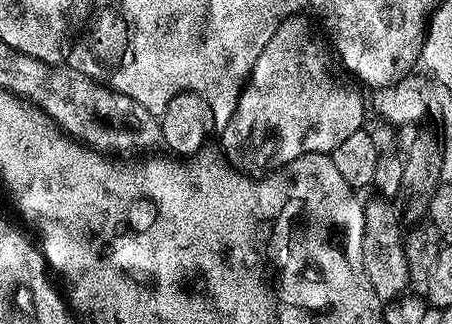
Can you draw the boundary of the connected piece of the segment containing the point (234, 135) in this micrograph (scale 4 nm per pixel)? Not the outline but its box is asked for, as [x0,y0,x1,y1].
[220,16,367,176]

